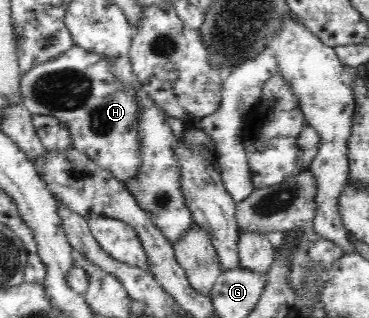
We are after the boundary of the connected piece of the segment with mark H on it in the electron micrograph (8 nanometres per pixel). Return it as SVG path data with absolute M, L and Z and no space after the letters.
M74 46L69 51L35 64L29 71L24 72L20 83L20 94L22 102L32 115L50 115L67 125L73 147L83 151L90 160L95 160L101 168L111 171L111 174L127 185L142 164L140 135L136 128L139 106L134 89L123 85L114 76L113 63L114 57L99 56Z

